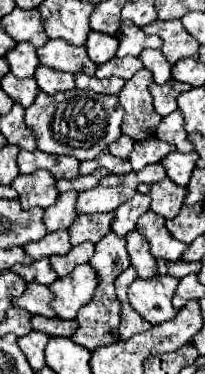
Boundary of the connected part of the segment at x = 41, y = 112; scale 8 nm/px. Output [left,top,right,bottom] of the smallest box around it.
[25,88,125,160]

